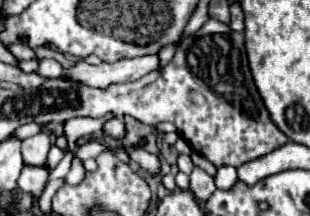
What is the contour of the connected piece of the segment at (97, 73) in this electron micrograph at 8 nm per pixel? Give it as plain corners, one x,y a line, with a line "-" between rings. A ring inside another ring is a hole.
141,56
141,58
131,58
131,60
117,60
117,62
101,62
99,66
91,66
85,60
75,60
69,70
65,70
67,80
81,82
91,88
107,88
111,84
121,84
121,82
133,82
139,80
141,76
157,70
159,58
157,56

